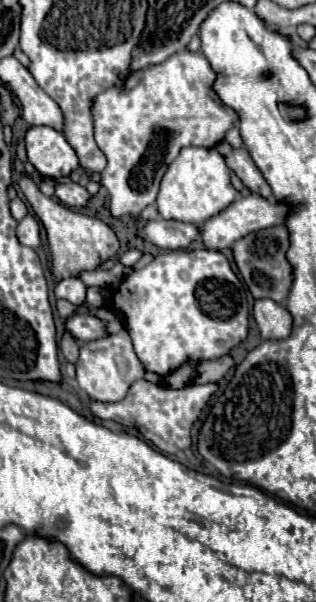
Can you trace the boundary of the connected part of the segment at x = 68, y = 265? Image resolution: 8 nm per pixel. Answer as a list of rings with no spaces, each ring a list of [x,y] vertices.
[[[27,172],[19,174],[19,188],[23,190],[27,202],[31,204],[37,218],[43,222],[47,230],[47,240],[49,240],[49,248],[53,256],[53,276],[57,282],[69,276],[77,276],[81,270],[95,270],[103,260],[113,258],[115,252],[119,250],[117,236],[105,222],[73,212],[71,208],[59,204],[57,200],[47,198]]]

